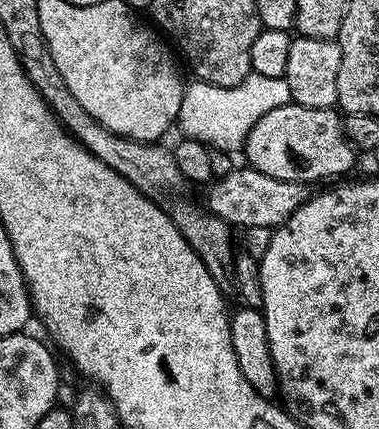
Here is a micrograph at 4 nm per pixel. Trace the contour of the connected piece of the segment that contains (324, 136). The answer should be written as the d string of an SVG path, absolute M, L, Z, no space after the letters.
M293 101L282 108L274 108L274 112L266 112L266 116L262 116L262 120L258 120L254 128L250 128L250 136L244 141L242 154L243 157L248 157L247 165L253 170L262 172L266 176L274 176L274 180L305 184L320 182L323 178L339 179L344 176L339 174L346 173L358 157L358 151L345 131L344 119L335 109L306 108Z

